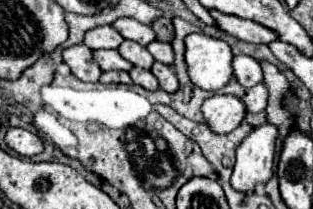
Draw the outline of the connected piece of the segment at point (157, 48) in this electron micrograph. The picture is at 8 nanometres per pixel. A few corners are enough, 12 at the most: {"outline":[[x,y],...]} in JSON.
{"outline":[[154,41],[146,47],[164,65],[174,63],[170,43]]}

